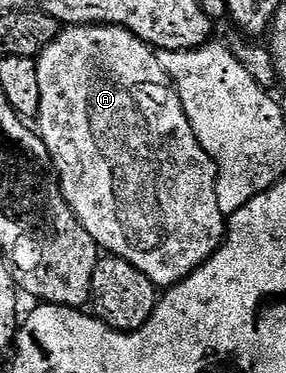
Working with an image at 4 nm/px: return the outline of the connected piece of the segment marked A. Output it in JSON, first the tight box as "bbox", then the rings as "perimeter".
{"bbox":[37,24,227,288],"perimeter":[[[96,24],[94,26],[68,26],[60,29],[53,44],[49,44],[49,48],[43,50],[37,61],[39,64],[37,80],[41,84],[41,108],[37,119],[37,133],[49,152],[51,165],[55,168],[59,186],[63,189],[63,195],[69,208],[73,208],[77,220],[81,220],[85,232],[93,236],[100,251],[123,258],[129,264],[133,264],[133,268],[145,272],[145,276],[149,276],[149,280],[157,288],[175,286],[182,278],[190,276],[199,266],[204,266],[217,253],[223,242],[223,236],[227,233],[225,216],[221,212],[221,204],[217,202],[219,170],[214,160],[205,152],[205,148],[201,148],[185,116],[185,108],[181,104],[179,93],[175,91],[175,83],[171,81],[165,68],[161,68],[158,53],[121,26]]]}

